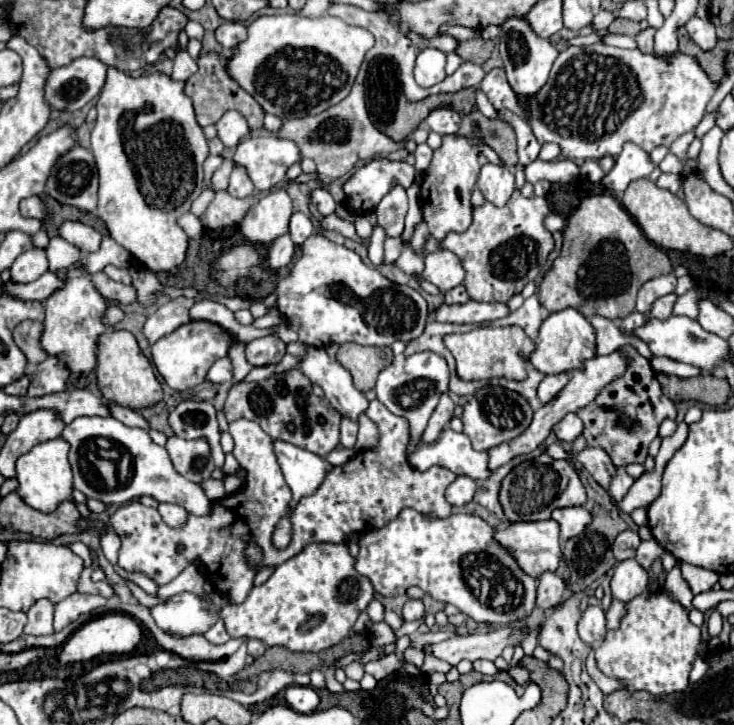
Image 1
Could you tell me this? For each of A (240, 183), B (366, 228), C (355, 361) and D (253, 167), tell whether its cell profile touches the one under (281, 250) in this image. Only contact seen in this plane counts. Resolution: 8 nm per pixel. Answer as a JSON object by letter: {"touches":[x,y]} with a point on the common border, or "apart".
{"A":"apart","B":"apart","C":"apart","D":"apart"}

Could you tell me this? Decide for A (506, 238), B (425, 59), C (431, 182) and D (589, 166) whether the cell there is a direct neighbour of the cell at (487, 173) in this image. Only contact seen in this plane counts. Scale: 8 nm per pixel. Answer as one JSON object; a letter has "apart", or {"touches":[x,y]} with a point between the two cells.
{"A":{"touches":[500,205]},"B":"apart","C":{"touches":[478,175]},"D":"apart"}

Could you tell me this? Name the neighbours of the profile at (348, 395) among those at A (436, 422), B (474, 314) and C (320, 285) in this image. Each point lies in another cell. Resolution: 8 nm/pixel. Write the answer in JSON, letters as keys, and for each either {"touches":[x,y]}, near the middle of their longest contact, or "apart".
{"A":"apart","B":"apart","C":{"touches":[316,346]}}

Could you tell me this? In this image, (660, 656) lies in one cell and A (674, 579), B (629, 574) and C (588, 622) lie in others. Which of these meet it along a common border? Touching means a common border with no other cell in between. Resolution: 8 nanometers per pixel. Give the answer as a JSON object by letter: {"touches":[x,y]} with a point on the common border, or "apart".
{"A":{"touches":[674,600]},"B":{"touches":[637,595]},"C":{"touches":[602,640]}}

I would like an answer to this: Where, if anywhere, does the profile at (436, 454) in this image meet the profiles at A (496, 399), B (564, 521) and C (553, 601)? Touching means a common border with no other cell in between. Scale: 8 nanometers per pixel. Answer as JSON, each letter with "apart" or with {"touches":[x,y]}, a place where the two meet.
{"A":{"touches":[471,443]},"B":"apart","C":"apart"}

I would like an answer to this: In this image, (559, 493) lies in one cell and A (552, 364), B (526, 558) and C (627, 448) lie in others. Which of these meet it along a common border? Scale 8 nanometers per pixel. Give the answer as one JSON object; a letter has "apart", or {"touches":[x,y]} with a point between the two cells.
{"A":"apart","B":{"touches":[530,520]},"C":"apart"}

